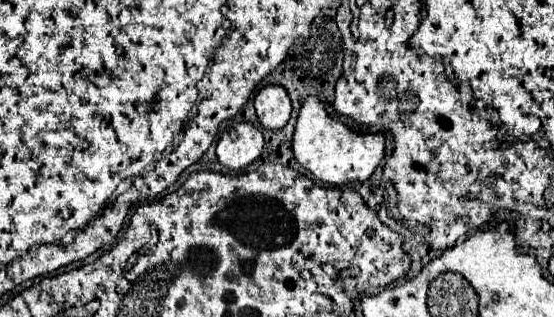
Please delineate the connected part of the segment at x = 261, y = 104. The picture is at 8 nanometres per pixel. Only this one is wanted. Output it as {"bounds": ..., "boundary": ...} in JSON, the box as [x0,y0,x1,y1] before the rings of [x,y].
{"bounds":[255,84,291,130],"boundary":[[[277,84],[263,86],[255,94],[255,110],[259,122],[269,130],[279,130],[287,124],[291,116],[291,100],[287,90]]]}

